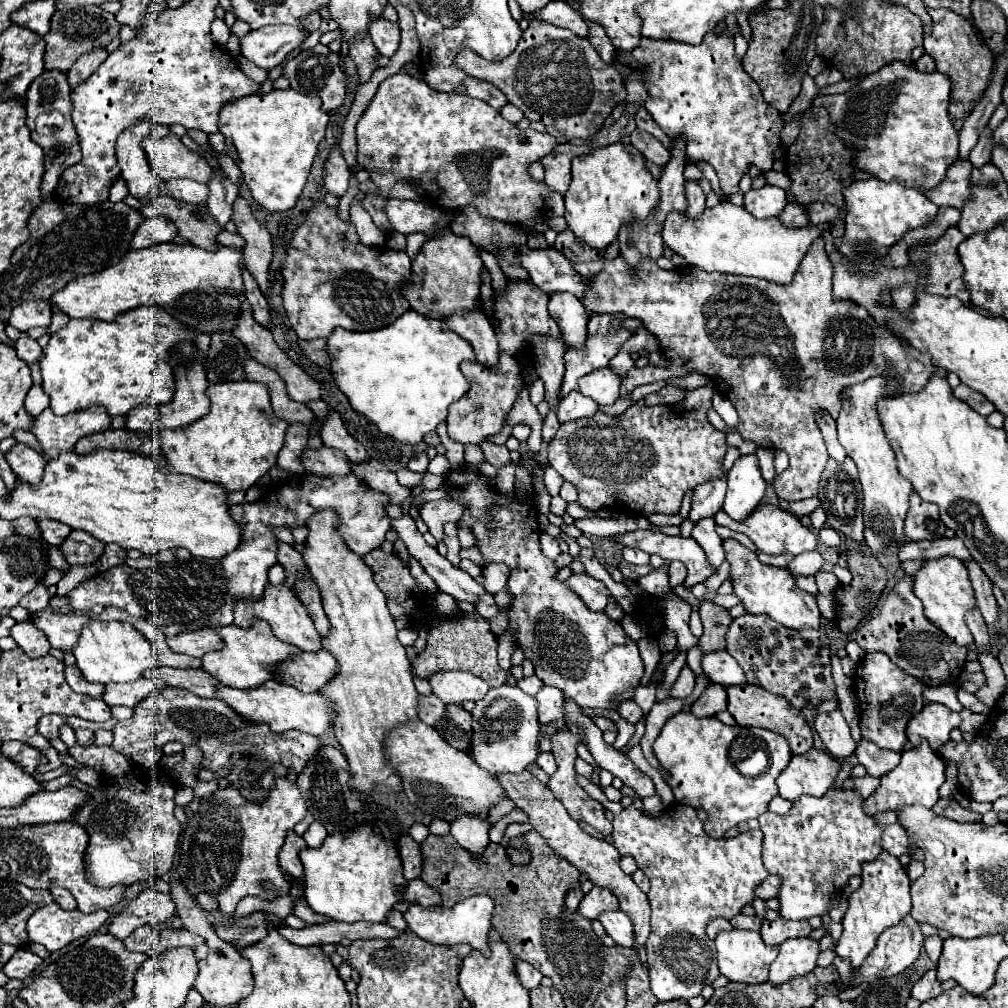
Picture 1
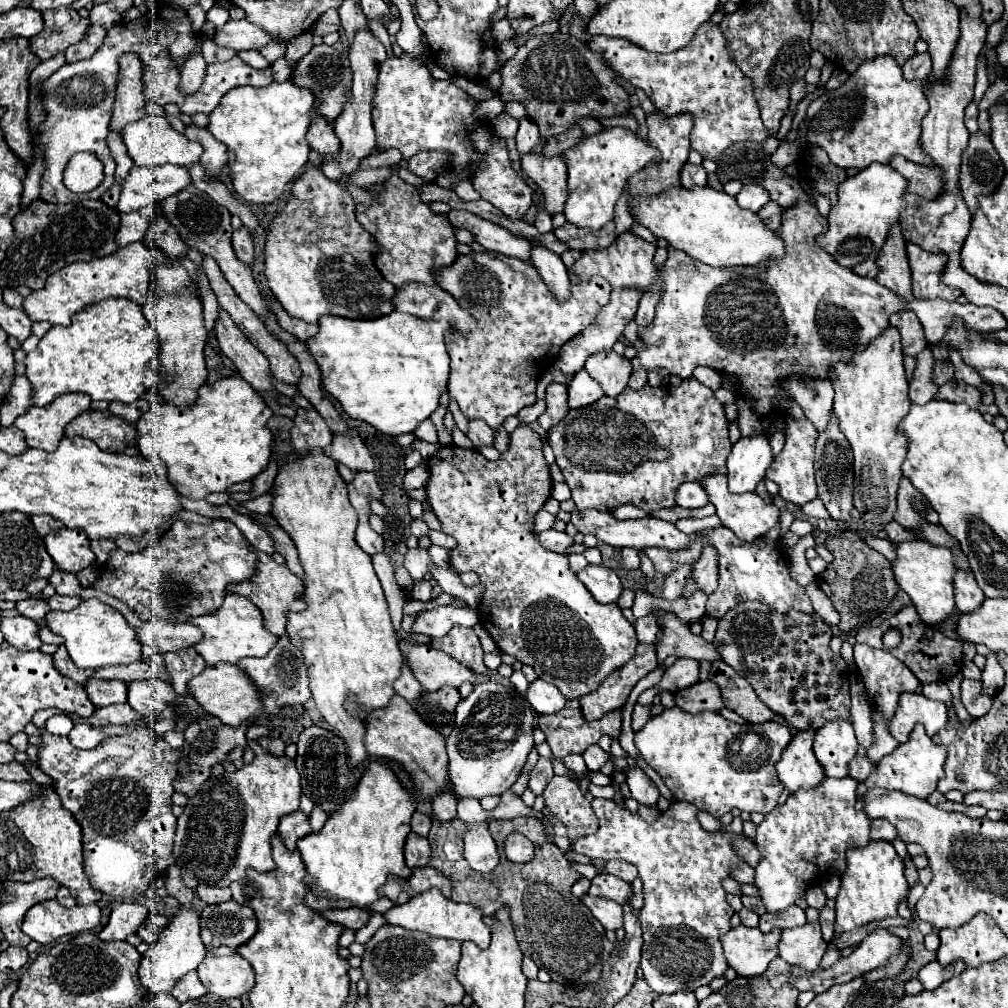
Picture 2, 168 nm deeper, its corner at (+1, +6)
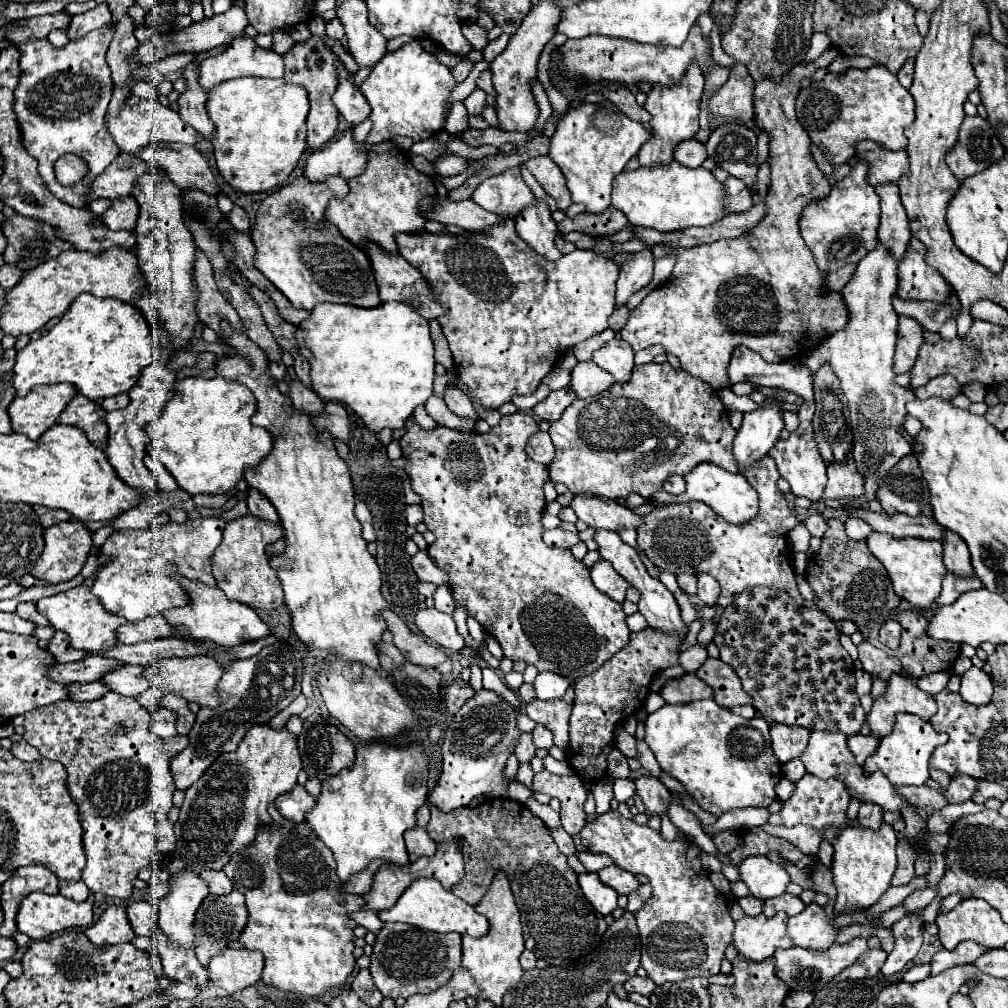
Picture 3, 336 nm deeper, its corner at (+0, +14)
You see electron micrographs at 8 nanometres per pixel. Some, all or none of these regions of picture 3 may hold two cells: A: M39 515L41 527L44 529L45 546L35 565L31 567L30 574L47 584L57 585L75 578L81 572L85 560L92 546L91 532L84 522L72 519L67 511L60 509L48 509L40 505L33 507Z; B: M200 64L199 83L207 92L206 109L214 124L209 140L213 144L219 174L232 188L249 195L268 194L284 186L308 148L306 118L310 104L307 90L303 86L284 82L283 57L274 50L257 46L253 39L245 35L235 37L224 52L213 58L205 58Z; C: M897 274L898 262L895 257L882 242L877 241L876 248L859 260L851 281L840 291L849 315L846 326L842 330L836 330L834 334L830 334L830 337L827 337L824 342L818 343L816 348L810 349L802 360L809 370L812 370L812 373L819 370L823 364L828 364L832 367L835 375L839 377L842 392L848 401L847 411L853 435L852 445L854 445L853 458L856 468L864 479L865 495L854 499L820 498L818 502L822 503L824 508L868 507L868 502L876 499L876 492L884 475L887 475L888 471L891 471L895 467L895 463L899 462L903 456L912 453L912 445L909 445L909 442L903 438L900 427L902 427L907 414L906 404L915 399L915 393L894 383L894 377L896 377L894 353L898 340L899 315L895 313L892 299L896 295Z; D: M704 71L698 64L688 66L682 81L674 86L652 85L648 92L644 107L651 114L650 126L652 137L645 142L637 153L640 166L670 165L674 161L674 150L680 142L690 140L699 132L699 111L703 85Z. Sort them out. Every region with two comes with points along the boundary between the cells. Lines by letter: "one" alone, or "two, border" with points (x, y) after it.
A: two, border (72, 519), (59, 521), (44, 529)
B: two, border (281, 79), (246, 75), (225, 80), (220, 84), (216, 84), (207, 92)
C: one
D: one

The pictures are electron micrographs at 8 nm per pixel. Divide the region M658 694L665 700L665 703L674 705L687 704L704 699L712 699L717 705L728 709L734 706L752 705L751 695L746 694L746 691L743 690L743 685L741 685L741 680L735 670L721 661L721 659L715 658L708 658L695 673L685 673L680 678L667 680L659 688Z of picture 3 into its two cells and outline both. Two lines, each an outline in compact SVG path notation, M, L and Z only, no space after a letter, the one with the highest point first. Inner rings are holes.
M708 658L695 674L711 687L714 694L712 700L722 708L752 705L751 695L743 690L735 670L721 659Z
M685 673L680 678L667 680L659 693L667 704L687 704L694 701L714 698L713 690L695 673Z

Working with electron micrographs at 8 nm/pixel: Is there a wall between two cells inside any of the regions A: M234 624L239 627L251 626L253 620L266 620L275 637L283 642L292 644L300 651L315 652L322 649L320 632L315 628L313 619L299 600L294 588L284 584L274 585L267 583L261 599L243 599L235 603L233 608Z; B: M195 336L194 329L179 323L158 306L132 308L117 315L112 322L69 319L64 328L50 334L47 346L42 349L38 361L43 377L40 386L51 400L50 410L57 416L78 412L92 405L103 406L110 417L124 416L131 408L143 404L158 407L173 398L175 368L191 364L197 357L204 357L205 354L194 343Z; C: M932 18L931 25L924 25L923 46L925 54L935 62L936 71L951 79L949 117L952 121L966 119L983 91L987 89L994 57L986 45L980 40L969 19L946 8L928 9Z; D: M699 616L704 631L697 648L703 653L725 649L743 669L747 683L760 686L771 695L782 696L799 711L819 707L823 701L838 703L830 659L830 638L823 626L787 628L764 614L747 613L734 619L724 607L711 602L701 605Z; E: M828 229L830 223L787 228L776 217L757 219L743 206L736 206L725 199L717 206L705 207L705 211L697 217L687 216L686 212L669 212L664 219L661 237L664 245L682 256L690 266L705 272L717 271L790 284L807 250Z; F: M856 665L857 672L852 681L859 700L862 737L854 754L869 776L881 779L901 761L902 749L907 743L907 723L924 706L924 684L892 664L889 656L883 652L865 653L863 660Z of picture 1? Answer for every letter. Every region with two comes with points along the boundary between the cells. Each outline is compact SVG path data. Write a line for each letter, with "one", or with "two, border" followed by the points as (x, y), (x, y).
A: one
B: one
C: one
D: two, border (733, 618), (724, 633), (725, 648)
E: one
F: two, border (862, 737), (874, 741), (884, 749), (891, 749), (900, 753)

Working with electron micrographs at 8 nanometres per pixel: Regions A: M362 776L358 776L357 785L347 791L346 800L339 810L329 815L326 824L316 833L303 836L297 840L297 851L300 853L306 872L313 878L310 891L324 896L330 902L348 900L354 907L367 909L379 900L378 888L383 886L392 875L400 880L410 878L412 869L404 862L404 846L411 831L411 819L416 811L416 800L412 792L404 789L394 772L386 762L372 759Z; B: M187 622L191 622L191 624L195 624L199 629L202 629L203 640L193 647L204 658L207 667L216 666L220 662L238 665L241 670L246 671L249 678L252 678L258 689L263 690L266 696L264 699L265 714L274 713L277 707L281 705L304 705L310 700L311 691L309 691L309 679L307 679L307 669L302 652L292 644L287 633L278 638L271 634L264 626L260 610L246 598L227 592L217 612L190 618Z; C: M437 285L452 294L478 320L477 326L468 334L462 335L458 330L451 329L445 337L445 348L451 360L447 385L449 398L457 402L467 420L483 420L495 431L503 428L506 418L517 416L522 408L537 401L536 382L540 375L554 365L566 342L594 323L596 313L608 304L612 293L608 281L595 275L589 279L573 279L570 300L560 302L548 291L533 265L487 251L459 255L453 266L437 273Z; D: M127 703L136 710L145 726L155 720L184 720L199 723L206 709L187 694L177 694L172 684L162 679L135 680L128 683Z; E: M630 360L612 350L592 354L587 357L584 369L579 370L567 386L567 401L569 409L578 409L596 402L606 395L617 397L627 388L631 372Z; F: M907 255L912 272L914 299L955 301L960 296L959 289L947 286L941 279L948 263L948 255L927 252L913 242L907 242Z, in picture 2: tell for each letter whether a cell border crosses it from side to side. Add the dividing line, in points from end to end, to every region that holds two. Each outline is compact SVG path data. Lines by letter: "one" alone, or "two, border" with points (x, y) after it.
A: one
B: two, border (278, 638), (264, 655), (245, 656), (237, 664)
C: one
D: one
E: two, border (585, 369), (596, 382), (605, 394)
F: one

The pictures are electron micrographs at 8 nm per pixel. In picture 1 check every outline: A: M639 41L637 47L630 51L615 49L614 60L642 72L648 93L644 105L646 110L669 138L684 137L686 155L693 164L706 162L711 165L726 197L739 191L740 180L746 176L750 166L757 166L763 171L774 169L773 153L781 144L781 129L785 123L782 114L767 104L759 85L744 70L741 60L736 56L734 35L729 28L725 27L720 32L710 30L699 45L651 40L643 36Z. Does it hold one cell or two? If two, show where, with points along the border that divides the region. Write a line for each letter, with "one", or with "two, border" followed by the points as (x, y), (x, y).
A: one

